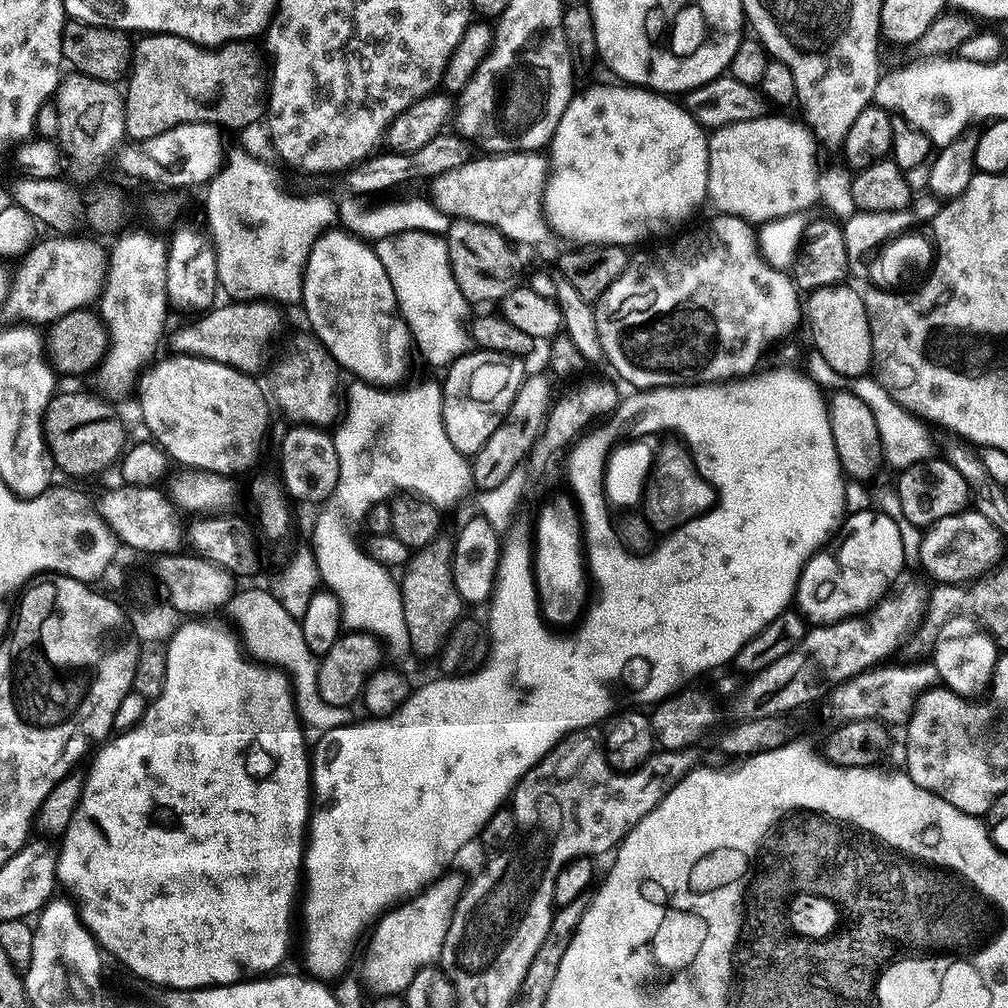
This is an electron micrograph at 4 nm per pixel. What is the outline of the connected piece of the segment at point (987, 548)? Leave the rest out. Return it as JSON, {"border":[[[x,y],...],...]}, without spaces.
{"border":[[[965,510],[942,518],[923,533],[918,564],[920,568],[924,567],[934,579],[941,580],[941,585],[964,586],[969,582],[976,582],[987,577],[1001,563],[1000,555],[1004,552],[1004,544],[1006,544],[1005,537],[1000,535],[1000,531],[981,512]]]}

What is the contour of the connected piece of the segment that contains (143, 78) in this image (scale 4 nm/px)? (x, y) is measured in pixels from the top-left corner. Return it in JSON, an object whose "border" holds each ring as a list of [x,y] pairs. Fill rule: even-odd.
{"border":[[[164,33],[146,34],[139,40],[133,47],[129,79],[138,82],[138,102],[146,106],[150,137],[178,124],[208,123],[226,130],[240,130],[263,119],[267,109],[268,72],[265,55],[255,41],[232,40],[215,49],[206,49],[188,39]]]}

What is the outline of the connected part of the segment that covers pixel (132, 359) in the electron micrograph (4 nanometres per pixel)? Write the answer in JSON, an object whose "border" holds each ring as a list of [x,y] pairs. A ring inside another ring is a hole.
{"border":[[[128,232],[108,255],[108,278],[104,281],[104,291],[98,301],[98,315],[108,331],[108,347],[103,359],[95,369],[95,391],[101,397],[124,396],[137,387],[142,373],[157,359],[156,347],[164,336],[164,323],[168,320],[170,309],[166,294],[166,262],[168,244],[151,236],[148,232]]]}

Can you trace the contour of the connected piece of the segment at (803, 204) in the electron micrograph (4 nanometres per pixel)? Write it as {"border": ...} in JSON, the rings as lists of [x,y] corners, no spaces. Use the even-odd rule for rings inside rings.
{"border":[[[765,114],[752,117],[746,122],[731,123],[730,126],[715,129],[709,135],[708,140],[707,201],[709,205],[712,204],[716,208],[714,210],[717,213],[738,217],[740,220],[744,220],[753,226],[759,226],[776,220],[778,217],[789,216],[792,213],[805,213],[809,211],[808,208],[810,206],[814,204],[816,206],[821,199],[822,173],[820,174],[820,168],[818,166],[818,148],[820,149],[819,141],[809,125],[806,125],[803,121],[797,120],[796,122],[784,116],[771,116],[771,114]]]}

